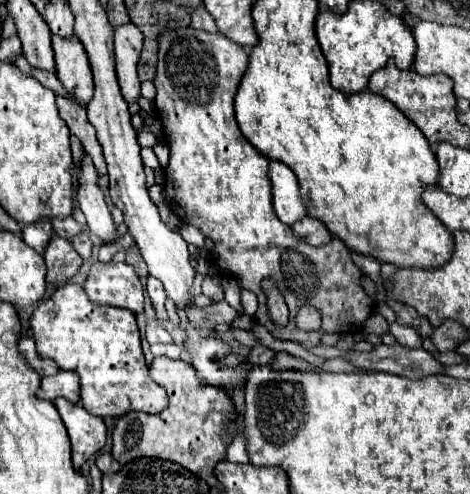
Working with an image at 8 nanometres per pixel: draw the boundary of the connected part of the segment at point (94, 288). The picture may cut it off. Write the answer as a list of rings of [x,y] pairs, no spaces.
[[[94,262],[88,280],[84,282],[84,290],[96,304],[128,308],[134,314],[144,308],[140,278],[128,262]]]

